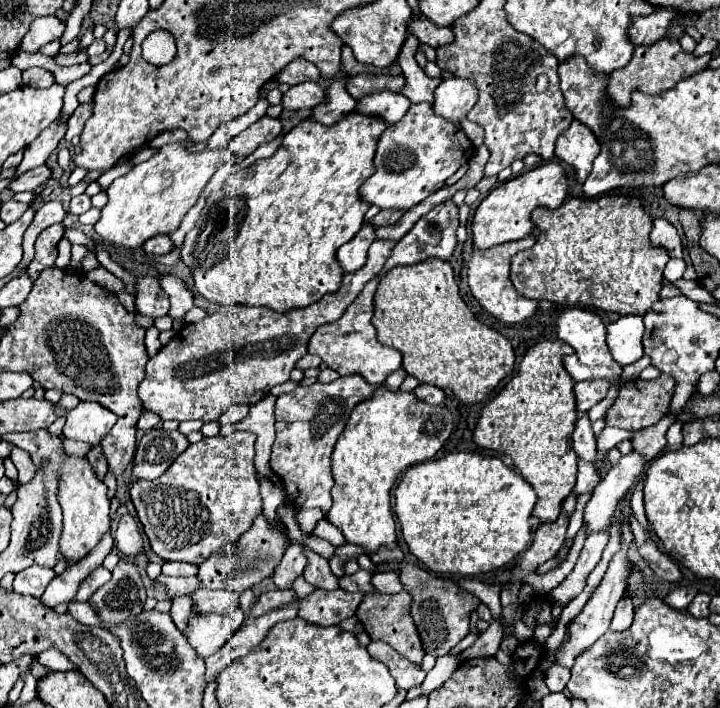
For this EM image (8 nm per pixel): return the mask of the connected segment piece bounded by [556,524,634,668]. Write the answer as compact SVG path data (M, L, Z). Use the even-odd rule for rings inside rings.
M624 524L622 526L622 550L616 552L614 558L610 560L610 566L608 566L608 570L606 570L600 586L596 588L594 596L588 600L588 604L584 606L584 610L570 622L570 626L568 626L568 630L570 630L568 640L556 652L556 664L558 666L572 668L574 662L576 662L576 658L582 652L586 652L608 630L612 614L614 614L614 608L616 608L616 604L620 602L620 598L624 594L624 582L626 582L626 572L628 572L628 544L632 540L634 540L634 536L632 536L632 530L630 530L630 524Z

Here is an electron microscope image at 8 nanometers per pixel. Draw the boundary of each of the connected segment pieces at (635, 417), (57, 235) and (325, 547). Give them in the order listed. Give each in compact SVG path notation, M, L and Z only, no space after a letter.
M664 374L650 382L640 378L632 380L630 386L624 382L616 402L606 412L606 424L626 430L640 430L656 424L664 412L668 412L672 388L672 378Z
M58 222L58 224L52 224L50 228L46 228L46 230L38 236L38 240L36 240L36 244L34 244L36 256L34 256L34 260L28 264L28 276L30 276L32 282L38 280L38 276L42 274L42 270L56 266L56 264L54 264L56 258L58 258L56 244L58 244L58 240L64 236L64 228L66 228L66 226L64 226L62 222Z
M310 536L306 538L306 546L310 546L314 552L320 554L326 560L330 560L335 552L335 547L328 541L318 538L317 536Z

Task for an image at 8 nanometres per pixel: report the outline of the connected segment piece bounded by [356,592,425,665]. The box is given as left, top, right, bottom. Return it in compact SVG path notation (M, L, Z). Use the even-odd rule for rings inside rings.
M376 592L372 596L364 596L362 604L356 610L356 616L372 640L388 642L396 652L400 652L411 662L421 665L425 651L418 636L418 630L414 626L414 620L410 616L410 604L412 604L412 596L408 592L400 592L400 594L378 594Z

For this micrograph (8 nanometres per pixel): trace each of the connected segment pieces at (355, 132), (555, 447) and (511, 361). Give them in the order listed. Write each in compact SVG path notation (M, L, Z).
M350 112L348 116L344 116L342 120L338 120L336 124L332 126L324 126L316 120L302 120L298 126L294 126L288 134L284 134L282 138L282 146L276 150L274 156L270 158L264 158L264 160L258 160L254 162L250 168L246 170L240 170L236 174L232 174L224 186L214 192L208 200L206 200L206 206L202 210L202 216L200 220L196 222L196 226L186 234L186 240L184 240L184 248L182 248L182 260L194 270L194 286L196 290L208 298L208 300L214 300L218 304L246 304L246 306L266 306L266 308L272 308L276 312L288 312L292 308L304 308L304 306L310 306L312 302L318 302L324 294L328 292L336 292L340 282L342 282L342 268L336 260L336 250L346 244L348 240L352 240L358 230L362 228L364 224L364 216L370 208L368 202L362 202L358 190L360 186L374 174L374 154L376 154L376 142L380 138L380 134L386 130L386 122L380 118L380 116L374 116L374 114L362 114L362 112Z
M542 340L532 346L518 374L502 388L502 392L484 406L474 430L474 442L482 448L502 452L514 460L522 478L536 490L538 500L534 514L540 522L554 522L560 514L560 500L572 492L576 484L576 454L572 452L572 432L576 428L576 396L574 380L564 370L562 358L572 348L562 340Z
M424 260L424 264L414 264L412 268L392 268L392 272L386 272L378 284L372 324L378 330L380 344L402 352L402 368L410 376L418 382L434 384L440 390L450 388L452 394L464 404L482 402L516 364L510 342L500 332L482 324L468 310L454 280L454 270L450 262L444 260Z

